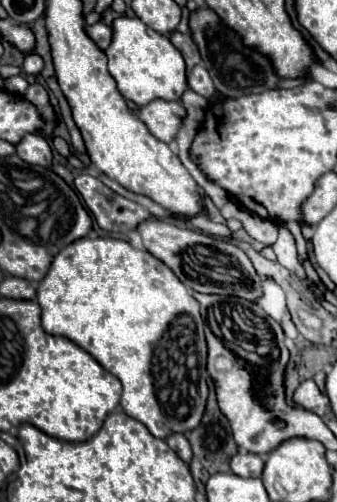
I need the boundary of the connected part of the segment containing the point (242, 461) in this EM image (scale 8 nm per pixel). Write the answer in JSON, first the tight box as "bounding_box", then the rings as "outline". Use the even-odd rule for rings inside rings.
{"bounding_box":[230,451,264,477],"outline":[[[238,451],[232,457],[230,467],[240,477],[260,477],[262,475],[262,469],[264,469],[264,459],[260,455],[254,455],[254,453]]]}

